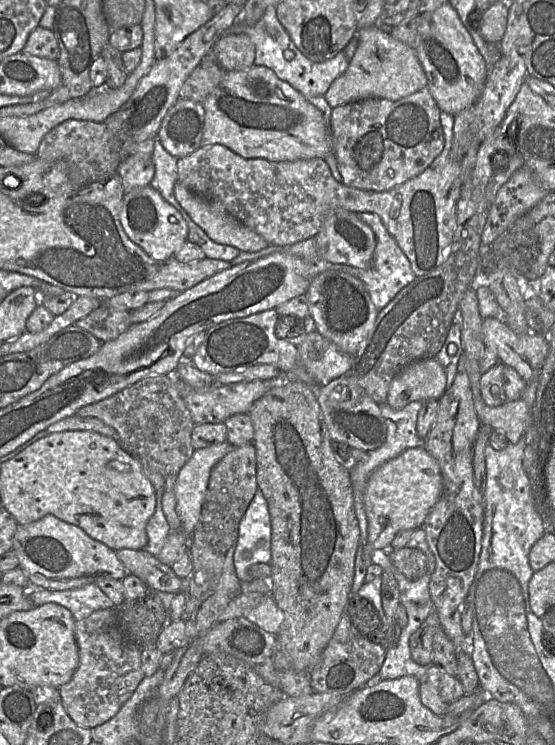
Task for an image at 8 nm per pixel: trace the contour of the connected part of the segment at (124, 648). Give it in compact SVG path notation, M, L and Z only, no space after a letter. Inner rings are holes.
M99 609L75 622L79 666L72 679L59 688L61 702L79 726L94 728L111 719L145 677L141 668L142 649L125 636L116 610Z

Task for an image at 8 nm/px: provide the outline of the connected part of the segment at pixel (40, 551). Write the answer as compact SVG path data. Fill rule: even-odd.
M52 514L26 525L18 525L12 549L19 558L19 567L35 589L73 589L95 583L99 578L121 580L130 573L118 559L115 550L93 539L79 526Z

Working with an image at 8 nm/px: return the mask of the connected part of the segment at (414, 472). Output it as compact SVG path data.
M424 447L408 448L376 468L367 480L364 494L368 523L365 544L372 549L389 550L389 545L398 531L422 527L439 500L442 489L438 462Z

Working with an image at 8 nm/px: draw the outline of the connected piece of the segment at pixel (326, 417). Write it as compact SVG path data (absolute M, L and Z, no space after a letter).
M341 376L326 385L317 387L320 410L331 440L346 443L350 448L372 451L385 440L386 426L380 405L349 376Z

